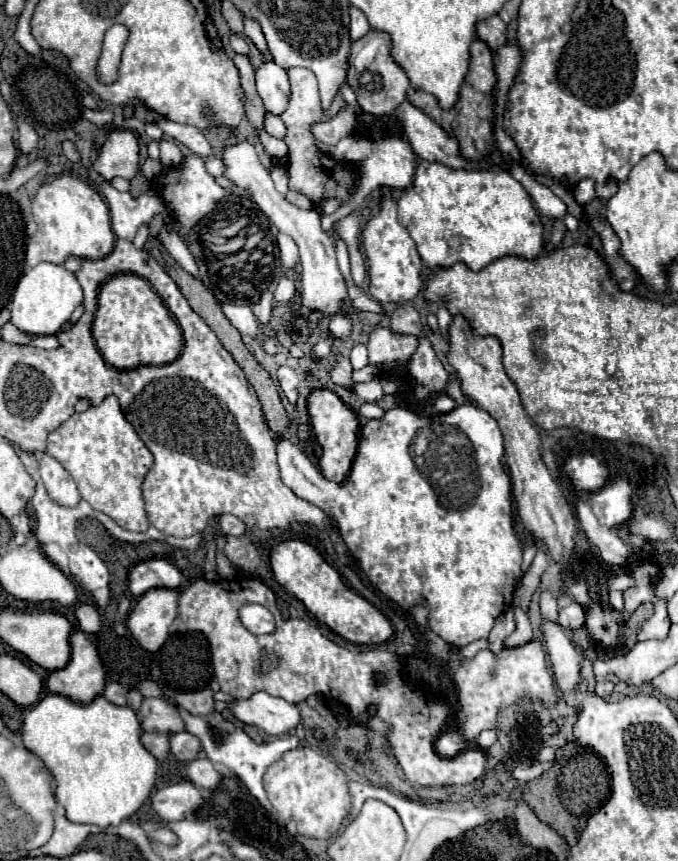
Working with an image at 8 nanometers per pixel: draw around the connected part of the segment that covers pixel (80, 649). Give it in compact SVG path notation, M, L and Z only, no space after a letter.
M81 631L71 635L71 659L63 669L51 673L47 689L75 703L91 703L105 689L101 661L95 661L95 647Z

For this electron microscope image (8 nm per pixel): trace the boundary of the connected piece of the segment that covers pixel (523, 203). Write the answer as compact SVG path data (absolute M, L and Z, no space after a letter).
M421 161L417 165L413 185L399 197L399 223L405 225L411 239L417 243L417 251L427 269L447 269L455 263L463 263L471 271L481 271L503 255L535 259L543 253L543 227L531 205L531 197L507 171L489 173L475 169L449 169L441 163Z

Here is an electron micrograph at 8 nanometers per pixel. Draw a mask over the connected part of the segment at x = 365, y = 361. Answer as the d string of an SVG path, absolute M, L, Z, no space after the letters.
M355 345L349 357L353 369L363 369L365 365L369 365L369 357L367 357L367 347L365 345Z

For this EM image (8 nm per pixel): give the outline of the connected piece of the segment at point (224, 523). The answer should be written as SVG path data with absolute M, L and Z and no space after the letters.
M221 515L219 525L221 525L221 531L223 531L225 535L241 537L241 535L247 531L247 525L245 525L239 517L235 517L235 515Z

